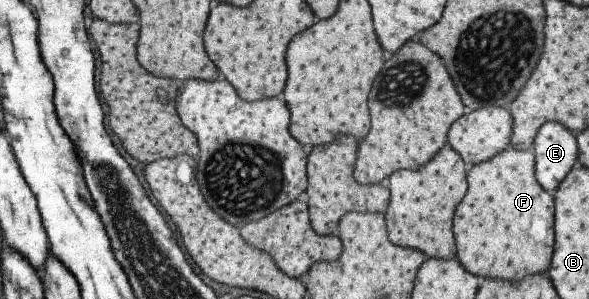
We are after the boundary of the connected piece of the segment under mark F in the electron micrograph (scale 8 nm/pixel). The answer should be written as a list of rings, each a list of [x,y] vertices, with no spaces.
[[[507,147],[489,161],[473,165],[473,169],[467,171],[467,193],[453,213],[453,237],[457,261],[471,275],[521,281],[525,275],[543,273],[549,267],[553,247],[553,199],[533,177],[531,150],[519,151]]]

